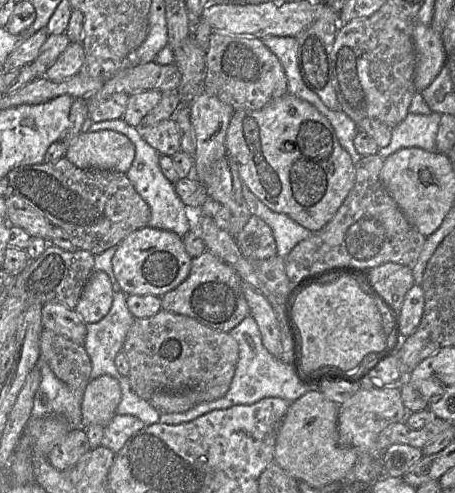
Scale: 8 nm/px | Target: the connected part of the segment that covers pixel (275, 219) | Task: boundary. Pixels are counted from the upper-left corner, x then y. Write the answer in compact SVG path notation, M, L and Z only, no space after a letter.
M244 183L242 194L251 215L258 216L271 228L276 242L277 255L283 259L300 241L313 235L313 231L301 226L288 215L269 209Z

